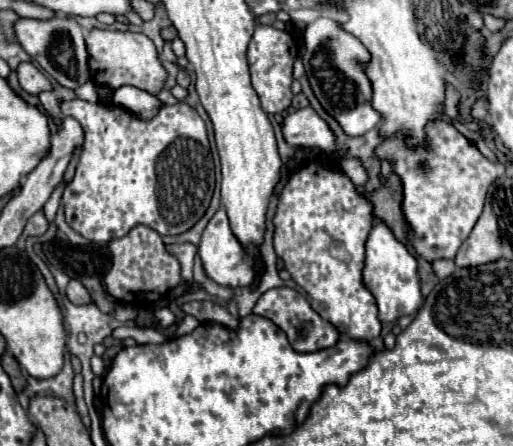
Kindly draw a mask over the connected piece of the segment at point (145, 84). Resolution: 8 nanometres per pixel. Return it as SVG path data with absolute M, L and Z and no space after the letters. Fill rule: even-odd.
M92 29L86 37L88 47L88 63L92 79L100 85L108 85L118 89L122 85L134 85L142 91L158 95L168 77L162 61L158 59L158 51L154 43L142 33L130 31L110 31L110 29Z

